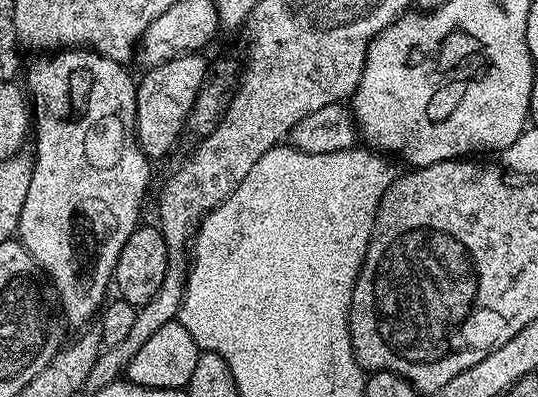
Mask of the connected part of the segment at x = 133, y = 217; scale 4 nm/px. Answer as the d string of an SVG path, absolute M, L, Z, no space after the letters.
M71 48L69 50L58 50L53 55L46 54L38 60L26 72L26 84L24 83L25 91L28 93L29 99L32 101L32 112L38 115L38 152L34 156L34 173L32 174L32 183L28 186L28 194L24 197L24 210L20 210L20 222L18 223L18 231L16 233L17 239L22 241L22 245L32 254L32 258L36 261L47 277L52 281L54 290L58 294L58 303L64 313L65 319L71 325L82 324L78 326L86 326L90 319L99 315L100 309L107 303L108 295L106 296L106 287L111 287L114 271L116 270L116 262L120 258L120 250L124 250L124 242L128 242L128 238L134 233L135 228L139 227L142 216L142 203L146 200L146 191L150 188L150 168L152 168L151 161L146 159L144 153L140 150L138 145L138 135L134 132L134 115L136 114L136 90L138 89L135 77L130 77L130 72L126 69L125 63L113 60L107 56L100 55L99 52L92 52L89 48Z

